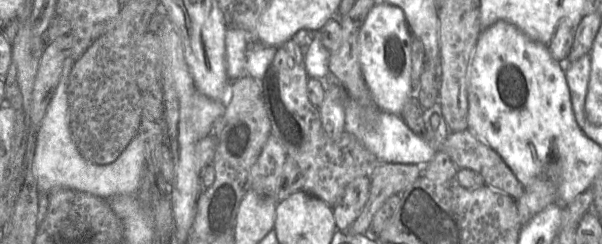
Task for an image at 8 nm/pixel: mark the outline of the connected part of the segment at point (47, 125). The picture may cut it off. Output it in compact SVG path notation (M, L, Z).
M71 57L66 58L58 87L37 132L32 172L39 190L41 193L49 194L56 188L65 187L101 199L109 199L114 195L121 194L137 194L145 170L144 143L138 133L118 159L109 165L95 165L86 161L76 146L70 126L68 101L69 77L75 62Z

